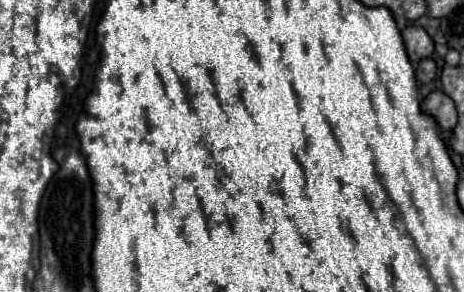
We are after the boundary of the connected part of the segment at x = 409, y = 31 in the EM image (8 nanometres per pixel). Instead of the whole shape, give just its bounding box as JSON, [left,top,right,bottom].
[402,26,434,66]

